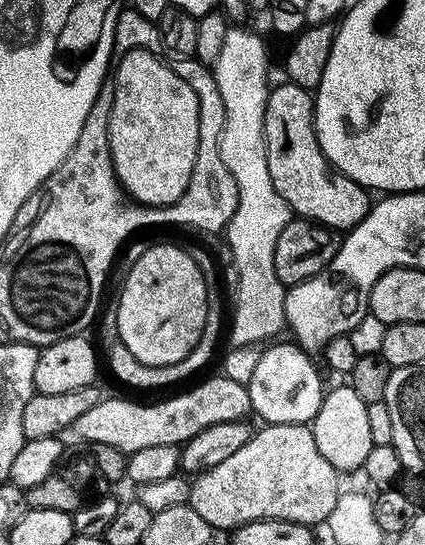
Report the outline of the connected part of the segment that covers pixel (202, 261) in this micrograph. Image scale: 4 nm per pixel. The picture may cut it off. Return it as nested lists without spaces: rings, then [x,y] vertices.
[[[201,245],[188,246],[189,252],[195,259],[195,263],[199,267],[199,271],[205,280],[207,287],[207,319],[203,327],[203,335],[199,339],[199,343],[195,343],[195,347],[184,357],[179,359],[179,363],[171,363],[170,365],[148,365],[147,363],[139,363],[139,359],[135,359],[135,355],[131,355],[131,351],[127,351],[127,347],[120,339],[114,340],[114,345],[109,349],[109,369],[113,372],[113,377],[117,381],[122,381],[125,385],[130,385],[133,389],[161,389],[164,385],[173,385],[176,381],[185,381],[192,373],[197,373],[209,360],[213,357],[213,352],[217,349],[217,336],[222,336],[223,325],[221,329],[221,281],[217,278],[217,265],[213,262],[213,257]]]

